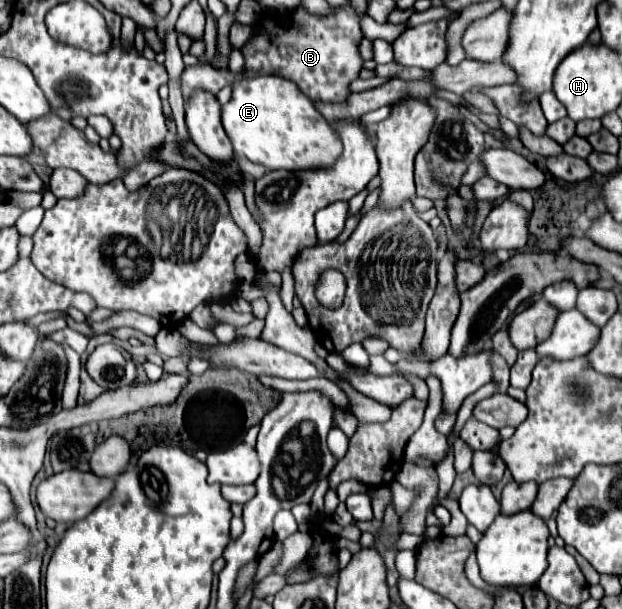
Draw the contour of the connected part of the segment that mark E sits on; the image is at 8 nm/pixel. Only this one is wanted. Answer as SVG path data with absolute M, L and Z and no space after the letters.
M255 76L233 84L233 96L221 108L221 122L233 144L233 152L255 164L263 164L267 170L331 166L341 154L341 142L333 126L313 108L295 82L281 76Z

